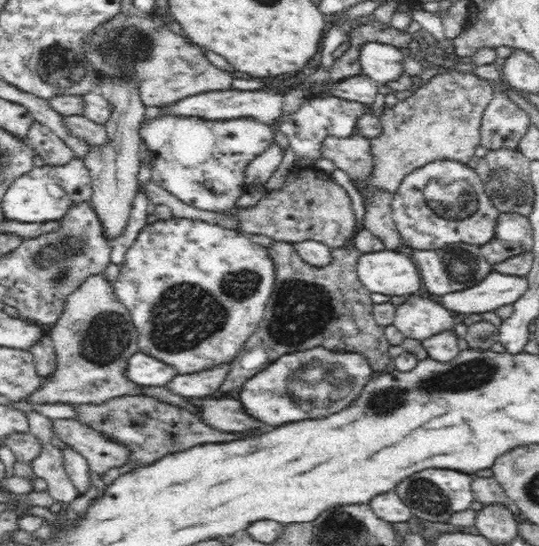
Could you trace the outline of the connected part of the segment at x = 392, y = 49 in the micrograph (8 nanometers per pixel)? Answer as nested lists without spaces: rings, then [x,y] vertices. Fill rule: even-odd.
[[[366,41],[359,46],[360,71],[377,83],[386,84],[404,71],[404,56],[400,49],[391,44]]]

